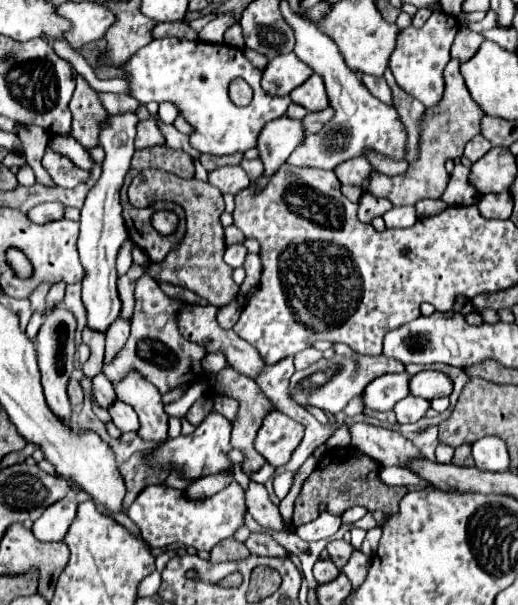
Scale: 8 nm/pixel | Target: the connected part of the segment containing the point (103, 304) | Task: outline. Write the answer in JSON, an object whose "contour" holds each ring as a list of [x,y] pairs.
{"contour":[[[123,112],[107,118],[107,124],[103,124],[103,132],[99,132],[99,146],[105,150],[103,160],[103,172],[97,184],[89,190],[85,204],[81,208],[81,234],[79,234],[79,260],[85,268],[83,276],[83,292],[81,300],[87,312],[87,328],[105,334],[107,328],[119,318],[121,312],[121,300],[117,294],[117,268],[115,260],[119,254],[119,248],[123,246],[123,240],[129,238],[123,216],[121,216],[121,204],[119,204],[119,190],[123,186],[123,178],[129,170],[129,162],[133,158],[135,146],[135,132],[137,132],[137,114],[135,112]]]}

